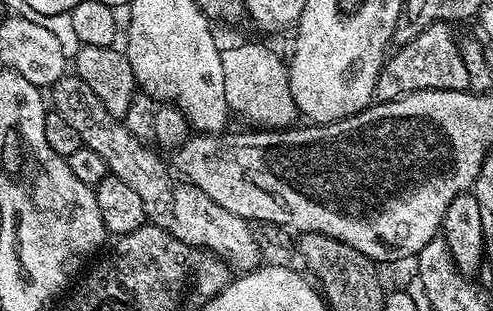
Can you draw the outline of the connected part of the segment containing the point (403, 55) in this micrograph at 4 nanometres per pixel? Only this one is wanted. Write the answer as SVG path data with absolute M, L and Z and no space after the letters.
M441 22L431 24L428 28L421 28L418 35L410 42L399 45L385 59L380 70L380 77L376 83L377 101L397 100L408 92L418 90L458 90L468 88L466 62L462 62L462 54L457 37L448 33L449 25Z

